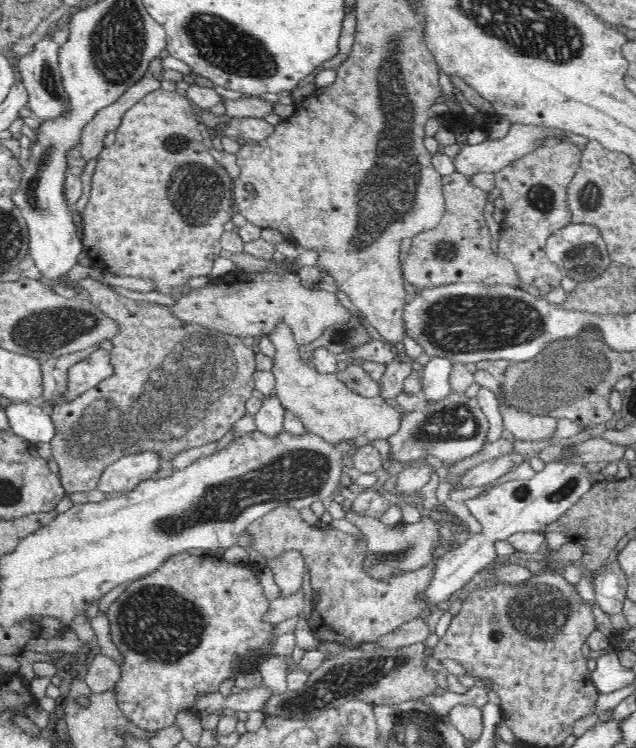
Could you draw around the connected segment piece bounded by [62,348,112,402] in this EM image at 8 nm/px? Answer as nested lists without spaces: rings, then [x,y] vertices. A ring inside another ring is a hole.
[[[105,348],[98,349],[80,362],[76,362],[67,370],[68,382],[62,402],[73,401],[83,390],[94,388],[110,372],[112,370],[107,366]]]

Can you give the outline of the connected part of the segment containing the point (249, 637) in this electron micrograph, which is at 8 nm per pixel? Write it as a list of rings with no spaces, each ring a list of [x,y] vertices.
[[[180,553],[177,557],[168,559],[160,568],[155,569],[150,574],[132,582],[108,608],[106,616],[110,625],[110,637],[116,648],[120,650],[123,656],[123,663],[120,666],[121,676],[116,684],[117,701],[121,707],[121,711],[125,713],[130,720],[141,726],[143,729],[151,727],[154,730],[162,730],[167,726],[176,726],[174,723],[175,715],[180,710],[189,709],[193,712],[193,704],[195,698],[202,693],[213,693],[219,691],[222,681],[228,677],[233,680],[246,671],[258,671],[259,664],[271,653],[271,646],[275,643],[278,635],[271,633],[276,624],[268,624],[261,620],[261,616],[269,609],[271,600],[266,599],[262,593],[262,586],[259,585],[256,575],[260,573],[260,567],[248,567],[245,564],[236,564],[232,561],[226,561],[215,554],[197,555]]]

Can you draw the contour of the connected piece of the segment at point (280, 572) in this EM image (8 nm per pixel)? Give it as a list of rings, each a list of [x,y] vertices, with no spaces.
[[[300,551],[284,552],[276,560],[268,560],[266,565],[273,572],[282,598],[296,594],[305,584],[304,559]]]

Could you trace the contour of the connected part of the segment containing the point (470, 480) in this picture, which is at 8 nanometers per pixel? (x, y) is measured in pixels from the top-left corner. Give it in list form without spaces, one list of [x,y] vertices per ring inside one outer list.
[[[513,451],[500,458],[490,459],[465,471],[456,486],[457,488],[466,486],[472,490],[484,488],[491,485],[500,476],[514,470],[517,465],[525,461],[525,457]]]

